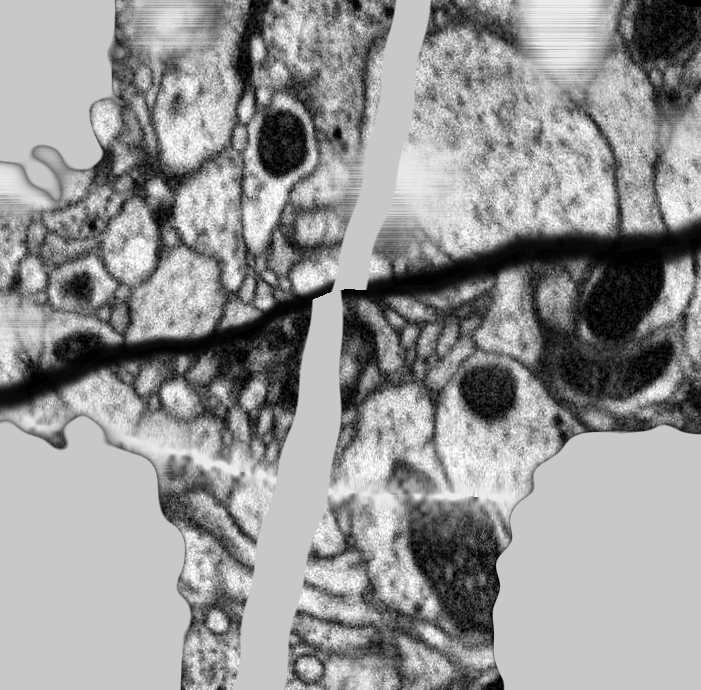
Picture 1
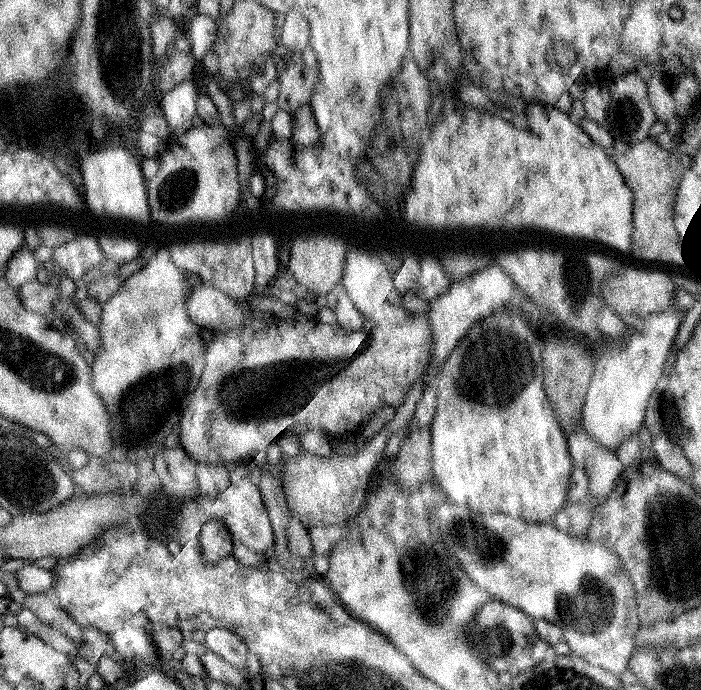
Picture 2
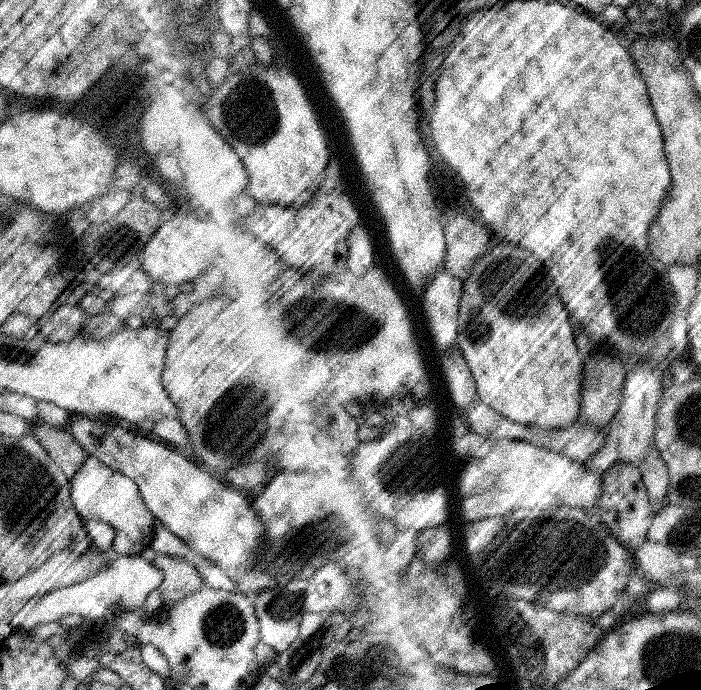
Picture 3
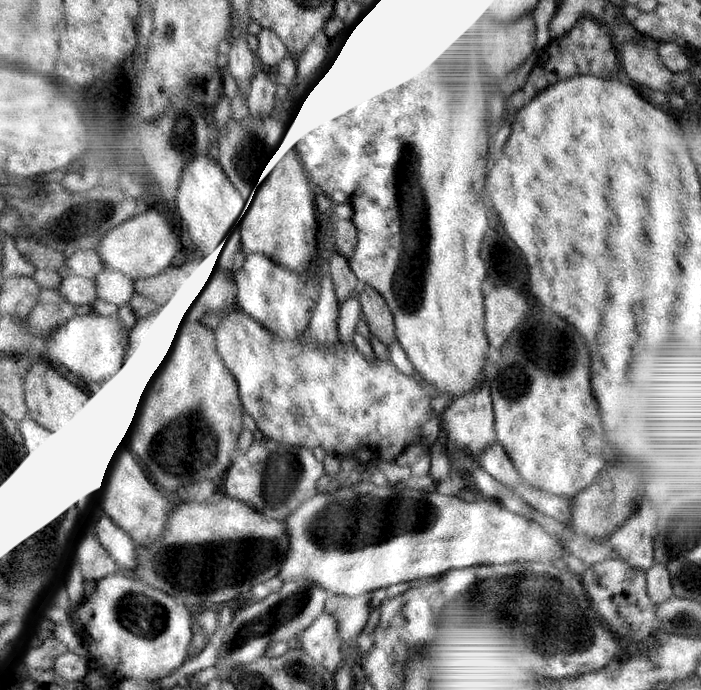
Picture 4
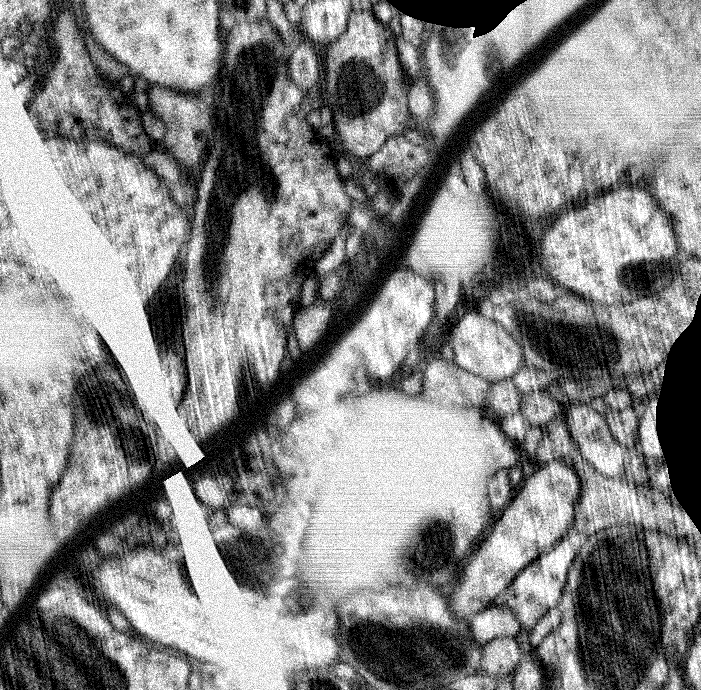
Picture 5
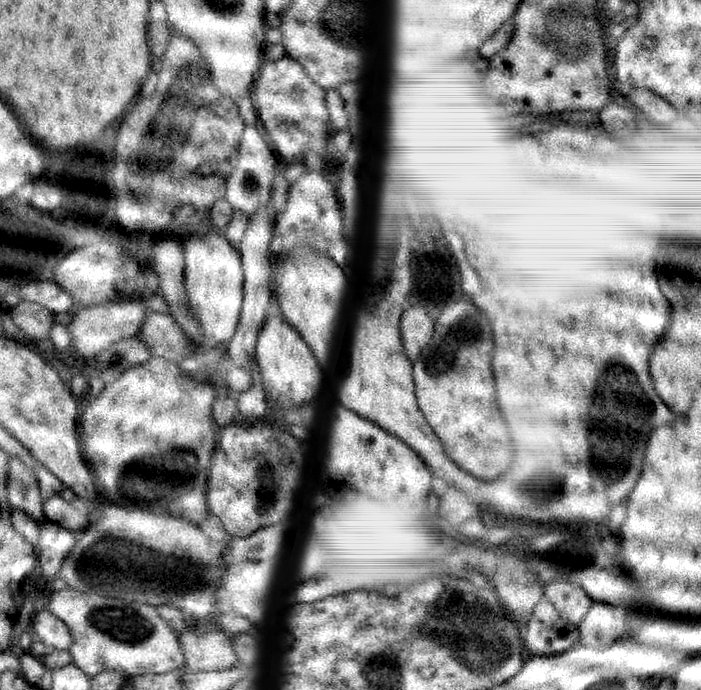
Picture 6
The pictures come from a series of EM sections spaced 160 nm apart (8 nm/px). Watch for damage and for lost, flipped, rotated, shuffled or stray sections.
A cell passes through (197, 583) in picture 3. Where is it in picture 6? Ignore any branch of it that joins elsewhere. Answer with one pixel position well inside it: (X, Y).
(54, 543)

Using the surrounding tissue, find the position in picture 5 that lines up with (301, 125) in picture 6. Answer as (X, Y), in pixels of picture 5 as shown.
(383, 196)

